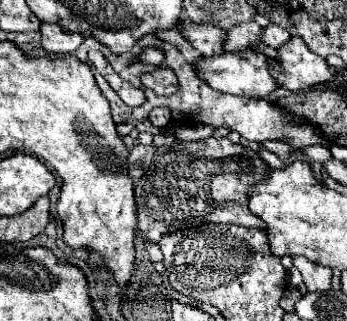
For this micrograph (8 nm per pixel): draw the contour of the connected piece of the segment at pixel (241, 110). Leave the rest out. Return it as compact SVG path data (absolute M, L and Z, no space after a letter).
M147 35L141 38L133 49L123 56L113 56L107 48L101 48L105 50L105 56L107 60L111 60L111 66L113 70L123 78L123 80L130 80L134 86L141 88L141 82L139 76L149 71L149 65L141 63L137 59L137 55L141 54L143 50L148 46L155 46L159 50L165 52L165 60L163 66L171 66L175 72L177 72L177 78L179 78L179 84L181 84L181 90L175 92L173 96L157 96L153 92L143 87L147 97L147 102L141 104L139 108L129 108L127 104L121 102L121 98L113 92L113 88L105 82L103 76L95 76L97 78L97 86L101 88L101 92L105 94L105 98L109 100L111 104L111 116L113 116L113 122L119 124L119 122L129 122L129 120L143 120L149 116L149 112L155 108L155 106L169 106L171 110L171 116L173 116L173 122L179 122L183 126L197 126L197 124L205 124L205 126L213 126L213 128L227 128L227 130L235 130L239 132L245 140L249 142L263 142L263 140L283 140L291 146L297 146L297 148L305 148L305 146L311 146L311 144L325 144L329 146L327 140L321 140L321 136L317 136L317 128L309 128L309 124L297 124L297 120L289 120L289 116L285 116L285 112L281 112L281 108L277 108L275 104L267 102L267 100L253 100L253 98L247 98L247 96L233 96L233 94L225 94L225 92L219 92L215 88L211 88L205 80L199 78L197 74L197 68L193 64L189 64L181 52L171 44L159 40L154 35Z

